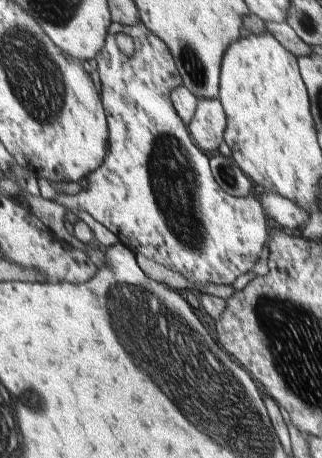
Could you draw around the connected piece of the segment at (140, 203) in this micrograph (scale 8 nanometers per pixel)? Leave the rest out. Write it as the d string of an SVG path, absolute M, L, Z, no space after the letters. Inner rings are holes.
M114 22L110 25L106 47L102 49L102 53L98 53L98 57L95 57L95 59L98 63L98 72L101 78L101 97L105 105L106 115L109 118L109 152L105 164L100 169L90 173L86 179L88 187L80 192L80 195L76 195L80 209L86 211L91 217L104 225L118 237L120 242L129 246L135 253L140 253L172 271L177 271L194 285L203 286L206 283L232 285L240 275L252 271L256 267L258 260L261 259L260 257L262 257L264 245L266 245L268 235L270 235L268 233L268 221L266 221L266 209L262 207L262 202L258 201L258 197L254 197L252 194L248 195L248 197L230 195L216 181L211 167L210 155L206 154L194 141L193 134L190 133L189 127L178 115L177 107L173 103L173 91L184 86L184 83L182 83L184 79L178 69L177 59L170 51L169 45L161 37L154 35L144 22L140 23L140 25L132 25L132 27ZM122 32L128 37L132 37L134 43L136 43L136 53L132 57L122 53L122 49L118 47L116 37Z

